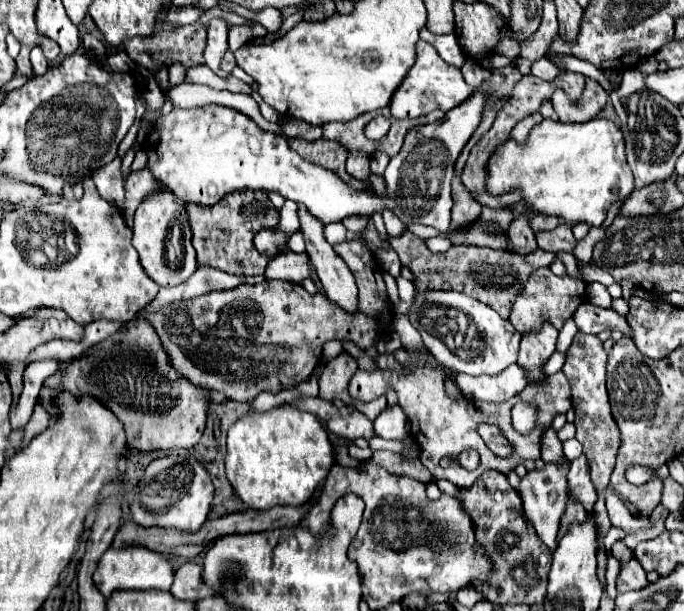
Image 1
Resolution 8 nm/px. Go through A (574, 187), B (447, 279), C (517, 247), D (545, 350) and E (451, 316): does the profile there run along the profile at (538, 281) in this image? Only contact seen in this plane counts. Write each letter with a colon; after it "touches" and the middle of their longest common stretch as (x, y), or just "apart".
A: apart
B: touches (522, 288)
C: apart
D: touches (540, 328)
E: touches (514, 328)

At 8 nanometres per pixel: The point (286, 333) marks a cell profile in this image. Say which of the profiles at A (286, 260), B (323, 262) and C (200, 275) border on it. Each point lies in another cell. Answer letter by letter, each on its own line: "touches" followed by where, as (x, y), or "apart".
A: touches (283, 280)
B: touches (340, 306)
C: touches (190, 297)

